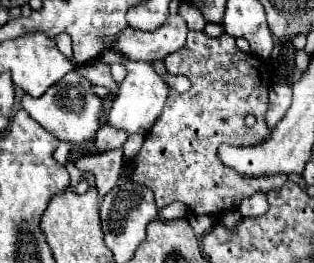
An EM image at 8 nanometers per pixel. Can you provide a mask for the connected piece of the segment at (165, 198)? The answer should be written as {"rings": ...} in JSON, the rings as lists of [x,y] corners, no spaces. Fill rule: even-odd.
{"rings":[[[202,31],[188,33],[184,49],[174,51],[164,61],[168,71],[174,69],[174,75],[190,77],[192,87],[186,97],[178,97],[178,91],[170,91],[162,115],[156,119],[134,159],[132,181],[154,191],[158,209],[180,201],[198,215],[230,211],[236,209],[242,199],[258,191],[268,193],[280,189],[288,179],[284,173],[248,178],[218,161],[218,145],[250,147],[262,143],[266,133],[270,133],[264,123],[272,78],[271,71],[266,69],[268,65],[250,53],[242,53],[234,37],[226,33],[208,37]],[[246,115],[254,115],[258,123],[246,127]]]}

